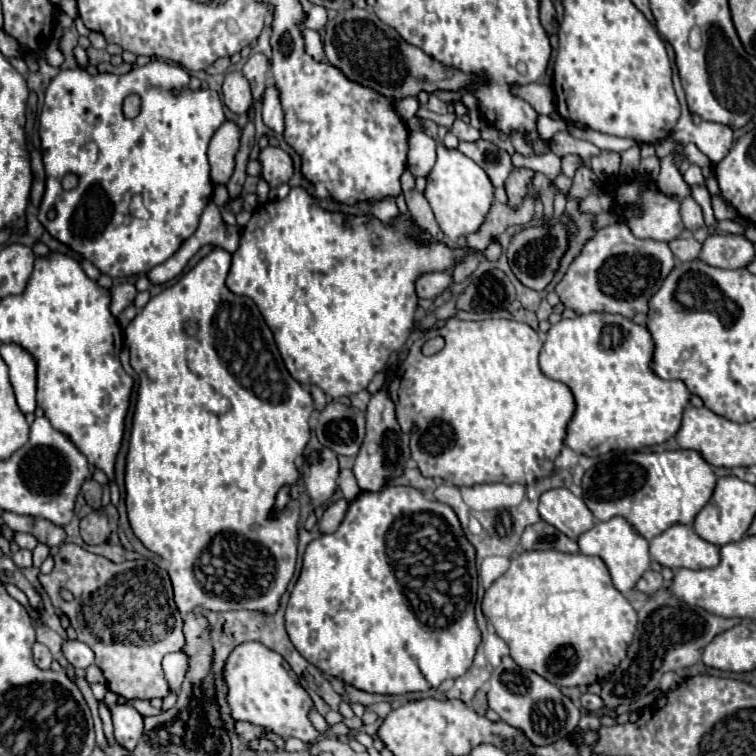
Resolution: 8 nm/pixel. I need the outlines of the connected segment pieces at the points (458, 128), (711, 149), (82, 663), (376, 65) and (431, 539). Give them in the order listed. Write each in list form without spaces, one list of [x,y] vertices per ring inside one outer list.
[[[460,118],[454,120],[454,124],[452,124],[450,130],[458,136],[458,140],[466,140],[466,142],[470,142],[470,140],[478,140],[478,138],[480,138],[480,130],[476,130],[474,126],[462,122]]]
[[[665,41],[664,43],[671,62],[673,86],[681,105],[680,120],[672,132],[672,138],[676,142],[694,142],[712,160],[712,164],[716,164],[718,160],[722,160],[722,156],[726,156],[726,152],[730,150],[730,144],[734,142],[732,128],[726,124],[718,124],[718,122],[702,120],[700,124],[694,124],[690,120],[685,93],[675,63],[674,50],[670,44]]]
[[[68,640],[64,642],[64,656],[74,668],[88,668],[94,662],[94,652],[90,646],[86,646],[80,640]]]
[[[356,6],[342,10],[332,20],[328,20],[324,28],[324,52],[328,64],[338,68],[348,80],[368,86],[394,100],[418,96],[420,92],[476,92],[482,84],[488,84],[486,78],[480,78],[472,72],[462,72],[436,62],[418,46],[402,40],[402,36],[384,24],[372,10],[362,10]]]
[[[386,486],[380,492],[362,492],[356,500],[350,502],[346,518],[342,520],[340,528],[332,534],[324,534],[322,538],[308,544],[304,552],[304,564],[300,578],[290,594],[288,606],[286,606],[286,632],[298,648],[298,652],[316,668],[320,668],[324,674],[336,676],[344,680],[346,684],[372,692],[372,694],[406,694],[406,692],[426,692],[430,686],[438,688],[448,678],[462,676],[476,654],[476,648],[480,644],[480,630],[474,620],[474,604],[476,604],[476,564],[474,564],[474,546],[466,540],[458,516],[454,510],[442,502],[426,500],[422,492],[408,486]]]

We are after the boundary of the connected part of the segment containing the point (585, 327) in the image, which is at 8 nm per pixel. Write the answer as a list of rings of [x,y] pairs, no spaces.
[[[590,312],[584,316],[570,318],[570,320],[560,320],[558,324],[550,326],[550,330],[546,332],[544,346],[540,350],[540,368],[548,378],[564,382],[572,390],[574,400],[576,400],[576,412],[574,412],[572,420],[568,422],[568,430],[566,430],[566,438],[564,438],[566,446],[570,446],[574,452],[584,454],[584,456],[592,456],[592,454],[598,456],[598,454],[606,454],[610,450],[640,450],[644,446],[662,444],[678,432],[680,422],[682,422],[682,410],[686,408],[686,404],[690,400],[690,392],[686,390],[686,386],[680,380],[662,380],[662,378],[654,376],[654,372],[650,372],[650,352],[654,352],[654,344],[650,344],[650,332],[646,332],[646,326],[638,326],[632,320],[624,320],[624,318],[620,320],[618,316],[612,318],[602,312]]]

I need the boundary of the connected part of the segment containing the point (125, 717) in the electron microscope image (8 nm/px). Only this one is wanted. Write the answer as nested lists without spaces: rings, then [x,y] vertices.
[[[112,692],[106,694],[106,706],[112,712],[116,742],[132,752],[138,744],[138,736],[142,736],[142,716],[132,706],[120,706]]]

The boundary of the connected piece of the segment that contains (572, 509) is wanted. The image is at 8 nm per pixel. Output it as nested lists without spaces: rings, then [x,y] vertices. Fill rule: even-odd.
[[[552,488],[540,496],[540,516],[560,532],[576,540],[582,532],[594,526],[594,516],[588,506],[568,488]]]

